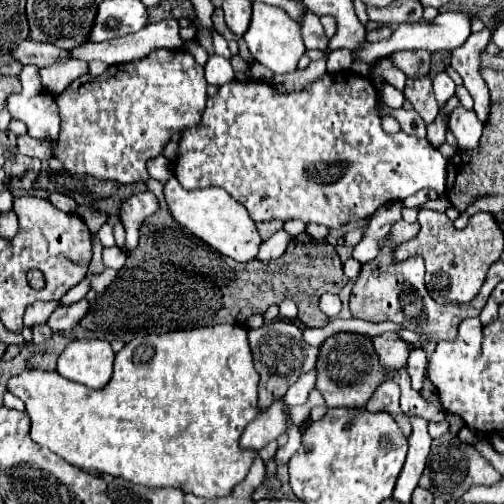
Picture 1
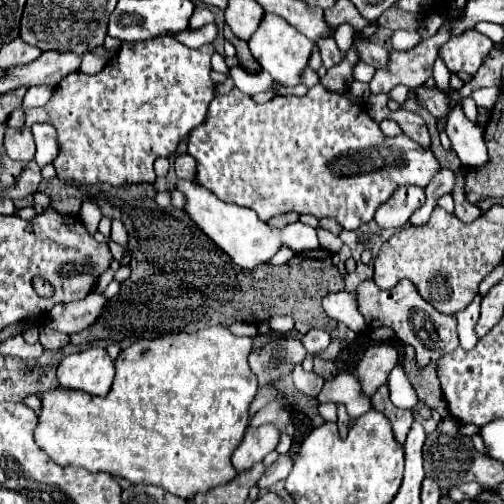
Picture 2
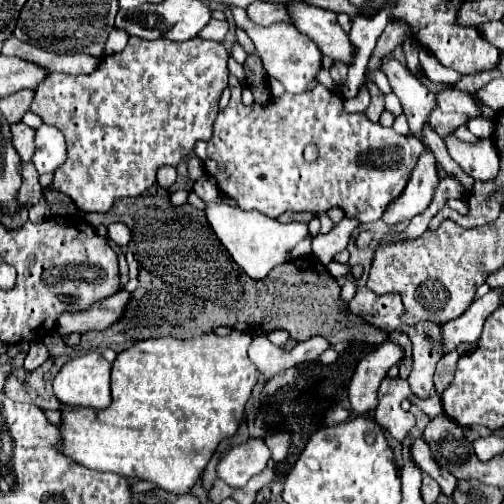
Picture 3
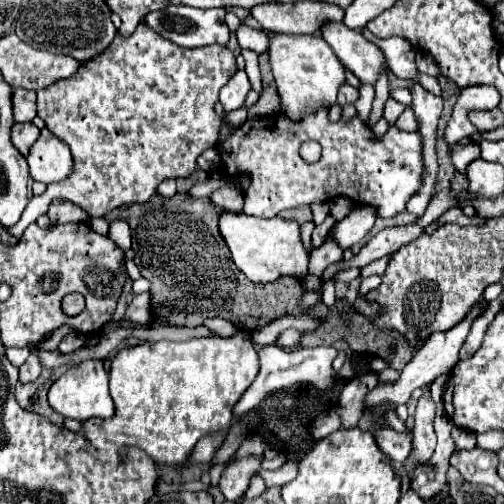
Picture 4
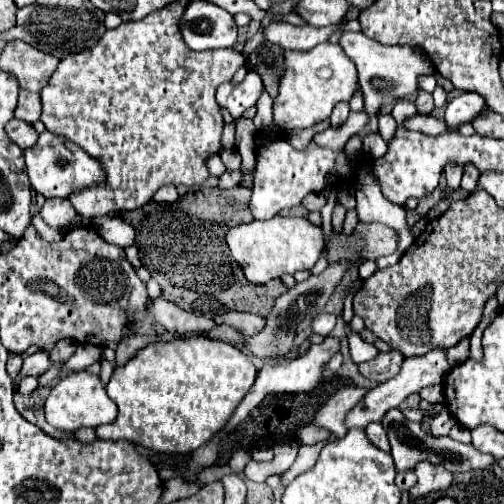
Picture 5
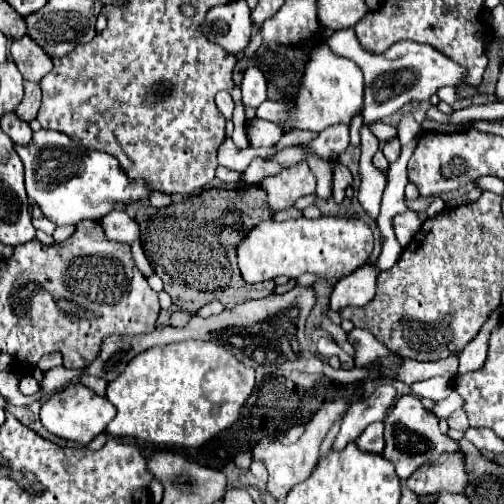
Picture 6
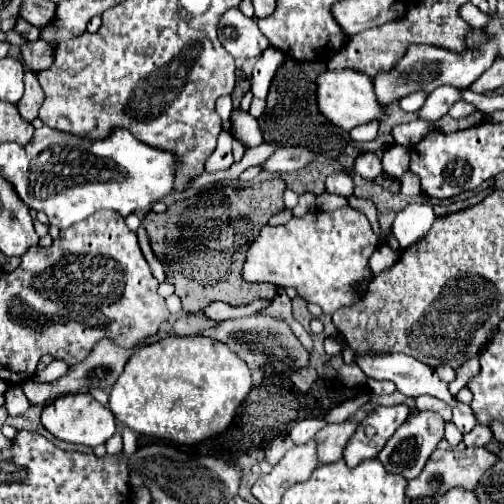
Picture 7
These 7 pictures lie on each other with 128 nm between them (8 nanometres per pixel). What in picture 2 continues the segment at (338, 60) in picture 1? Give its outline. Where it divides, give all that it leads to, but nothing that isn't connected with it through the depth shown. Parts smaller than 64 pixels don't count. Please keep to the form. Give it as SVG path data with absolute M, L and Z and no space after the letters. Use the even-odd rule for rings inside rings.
M340 24L338 26L338 48L346 54L346 50L352 46L352 42L354 42L354 28L350 26L350 24Z

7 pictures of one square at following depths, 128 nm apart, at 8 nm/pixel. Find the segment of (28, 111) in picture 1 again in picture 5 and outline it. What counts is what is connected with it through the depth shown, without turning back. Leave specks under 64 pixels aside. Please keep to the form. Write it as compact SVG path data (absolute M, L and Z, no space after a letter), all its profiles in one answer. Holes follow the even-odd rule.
M48 130L38 136L38 142L32 148L24 150L24 160L26 160L32 190L36 194L42 194L44 198L62 198L64 200L76 192L82 192L86 188L100 186L106 182L106 172L96 158L92 158L84 150L80 150L80 146L72 144L64 136L48 132Z

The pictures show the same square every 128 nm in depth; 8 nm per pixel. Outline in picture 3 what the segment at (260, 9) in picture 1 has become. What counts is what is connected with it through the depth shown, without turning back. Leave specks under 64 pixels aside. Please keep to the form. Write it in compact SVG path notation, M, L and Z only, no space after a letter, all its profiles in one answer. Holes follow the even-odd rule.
M236 8L234 10L234 20L240 28L244 28L244 32L250 36L250 40L256 46L256 54L262 58L262 64L268 72L270 78L282 82L282 86L286 88L286 92L290 94L300 94L306 92L308 84L312 80L316 80L318 72L322 70L322 52L316 46L316 42L304 34L300 34L300 30L296 30L294 24L272 24L272 26L258 26L252 20L248 20L246 10Z

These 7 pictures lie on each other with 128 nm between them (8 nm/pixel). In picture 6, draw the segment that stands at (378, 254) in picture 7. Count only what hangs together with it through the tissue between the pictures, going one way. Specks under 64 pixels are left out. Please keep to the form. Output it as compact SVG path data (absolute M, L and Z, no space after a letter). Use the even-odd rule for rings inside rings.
M368 262L356 272L344 276L334 286L334 292L330 296L330 308L338 312L340 308L346 308L346 306L366 306L376 292L378 276L380 276L380 270L376 262Z

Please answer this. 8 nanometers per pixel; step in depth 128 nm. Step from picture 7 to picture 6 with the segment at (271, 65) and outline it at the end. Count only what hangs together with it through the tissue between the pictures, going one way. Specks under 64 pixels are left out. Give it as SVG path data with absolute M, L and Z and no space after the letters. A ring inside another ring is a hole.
M252 65L246 68L242 79L242 100L244 106L256 106L267 100L267 82L261 68Z

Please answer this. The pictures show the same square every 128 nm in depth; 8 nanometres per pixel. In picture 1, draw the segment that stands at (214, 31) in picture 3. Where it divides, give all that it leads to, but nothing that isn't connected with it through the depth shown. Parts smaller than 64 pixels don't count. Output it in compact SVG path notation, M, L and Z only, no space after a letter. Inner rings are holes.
M174 18L154 22L140 32L108 40L108 42L86 42L78 48L70 50L70 60L102 60L106 64L120 64L132 62L148 56L156 48L182 48L186 40L178 34L178 22Z

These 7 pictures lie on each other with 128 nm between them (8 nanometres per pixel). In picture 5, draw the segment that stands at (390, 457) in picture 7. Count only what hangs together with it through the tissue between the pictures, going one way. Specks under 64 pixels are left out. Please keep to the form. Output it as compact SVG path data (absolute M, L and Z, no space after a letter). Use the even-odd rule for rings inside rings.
M392 408L386 412L382 426L388 434L390 440L390 448L392 448L392 458L396 462L398 472L404 470L414 470L418 462L428 460L430 464L436 466L444 466L450 472L468 472L468 470L480 470L480 468L490 468L496 460L488 454L478 452L476 448L472 448L472 444L462 444L452 440L450 436L434 436L430 432L424 432L422 426L418 422L412 422L408 418L404 418L404 414L398 408Z

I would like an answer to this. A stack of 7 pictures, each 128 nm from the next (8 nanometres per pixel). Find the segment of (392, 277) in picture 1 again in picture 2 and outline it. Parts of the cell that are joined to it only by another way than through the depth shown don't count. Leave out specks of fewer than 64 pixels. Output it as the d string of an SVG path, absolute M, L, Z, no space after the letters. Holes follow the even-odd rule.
M364 280L358 286L358 310L362 312L368 328L392 328L396 336L412 344L416 350L416 364L420 368L436 364L440 356L458 348L456 318L444 316L436 308L432 308L432 304L424 302L410 280L402 280L392 290L380 290L374 280Z

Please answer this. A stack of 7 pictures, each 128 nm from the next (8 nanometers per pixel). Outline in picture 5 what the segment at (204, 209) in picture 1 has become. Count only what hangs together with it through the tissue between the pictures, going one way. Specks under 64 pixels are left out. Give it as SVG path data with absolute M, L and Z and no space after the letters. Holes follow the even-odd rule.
M274 216L266 222L250 222L232 228L226 234L226 242L234 260L244 270L244 276L252 284L266 284L282 274L294 274L298 270L312 270L324 252L324 232L306 218L282 218Z

